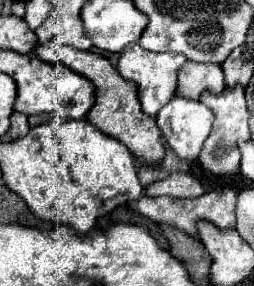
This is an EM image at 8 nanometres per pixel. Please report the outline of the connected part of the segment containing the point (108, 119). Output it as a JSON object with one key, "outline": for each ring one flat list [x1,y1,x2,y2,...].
{"outline":[[48,43,48,45,38,45,36,47,36,55,40,59,46,59,50,63,58,63,64,65,68,69,72,69,74,73,90,79,96,87,96,105,92,107,92,111,86,115,86,121,90,121,90,125,94,125,96,129,100,129,102,133,106,133,108,137,114,137,118,141,122,141,134,157,142,159,148,165,158,165,164,159,164,143,162,143,162,133,156,127,156,119,142,113,140,109,140,101,138,101,138,87,126,79,122,79,122,75,112,67,112,63,108,59,104,59,98,53,92,51,78,51,72,47,62,47,58,43]]}

